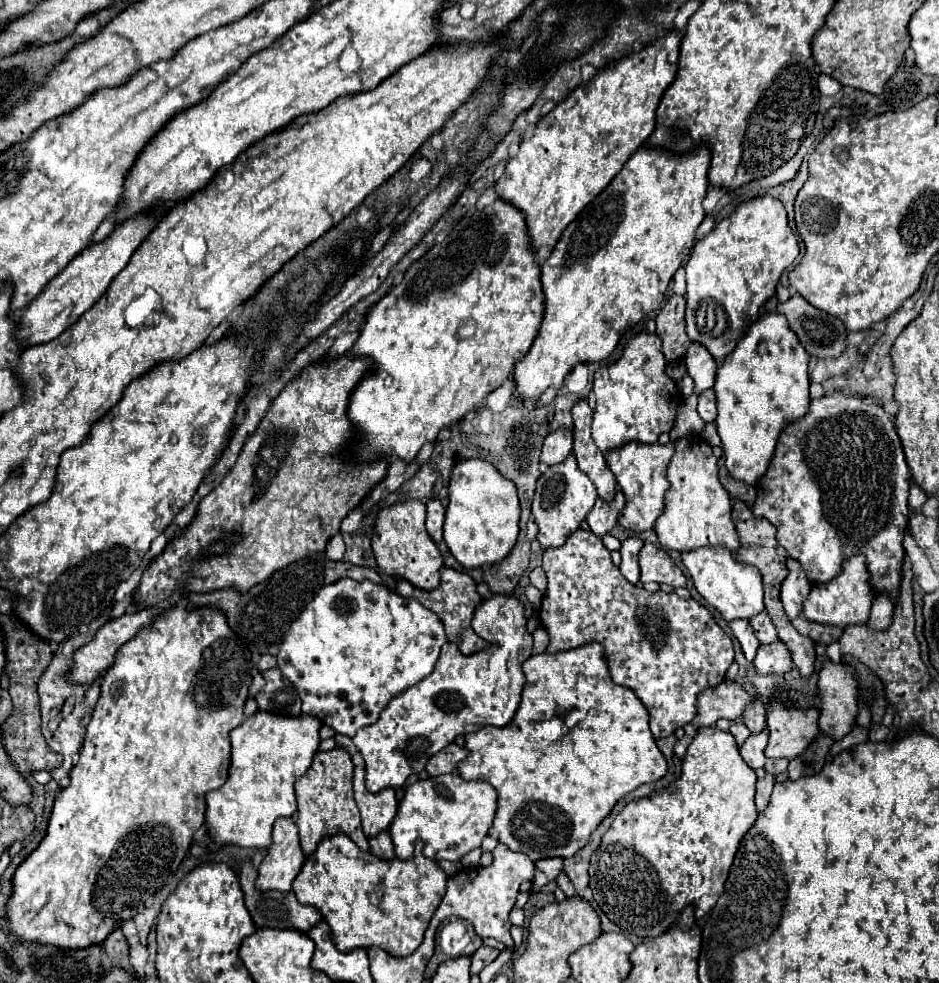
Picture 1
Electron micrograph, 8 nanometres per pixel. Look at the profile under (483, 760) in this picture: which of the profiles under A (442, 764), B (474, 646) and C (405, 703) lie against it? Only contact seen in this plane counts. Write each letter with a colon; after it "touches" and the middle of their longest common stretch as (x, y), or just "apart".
A: touches (464, 758)
B: apart
C: touches (518, 704)

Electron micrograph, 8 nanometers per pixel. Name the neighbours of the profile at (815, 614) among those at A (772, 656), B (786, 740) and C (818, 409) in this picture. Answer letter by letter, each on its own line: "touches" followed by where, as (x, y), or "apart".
A: apart
B: apart
C: touches (842, 570)

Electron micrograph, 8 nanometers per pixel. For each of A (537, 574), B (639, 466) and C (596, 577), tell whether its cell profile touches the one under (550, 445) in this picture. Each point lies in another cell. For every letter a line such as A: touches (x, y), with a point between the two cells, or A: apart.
A: apart
B: apart
C: apart

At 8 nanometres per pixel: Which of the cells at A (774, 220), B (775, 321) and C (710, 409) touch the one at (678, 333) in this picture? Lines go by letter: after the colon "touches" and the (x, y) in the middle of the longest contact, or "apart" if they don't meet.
A: touches (685, 321)
B: apart
C: apart

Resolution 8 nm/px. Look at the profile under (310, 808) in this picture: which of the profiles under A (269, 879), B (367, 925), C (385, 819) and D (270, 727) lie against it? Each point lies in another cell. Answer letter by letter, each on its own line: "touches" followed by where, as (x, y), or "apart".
A: touches (298, 838)
B: touches (339, 833)
C: touches (354, 798)
D: touches (297, 779)

